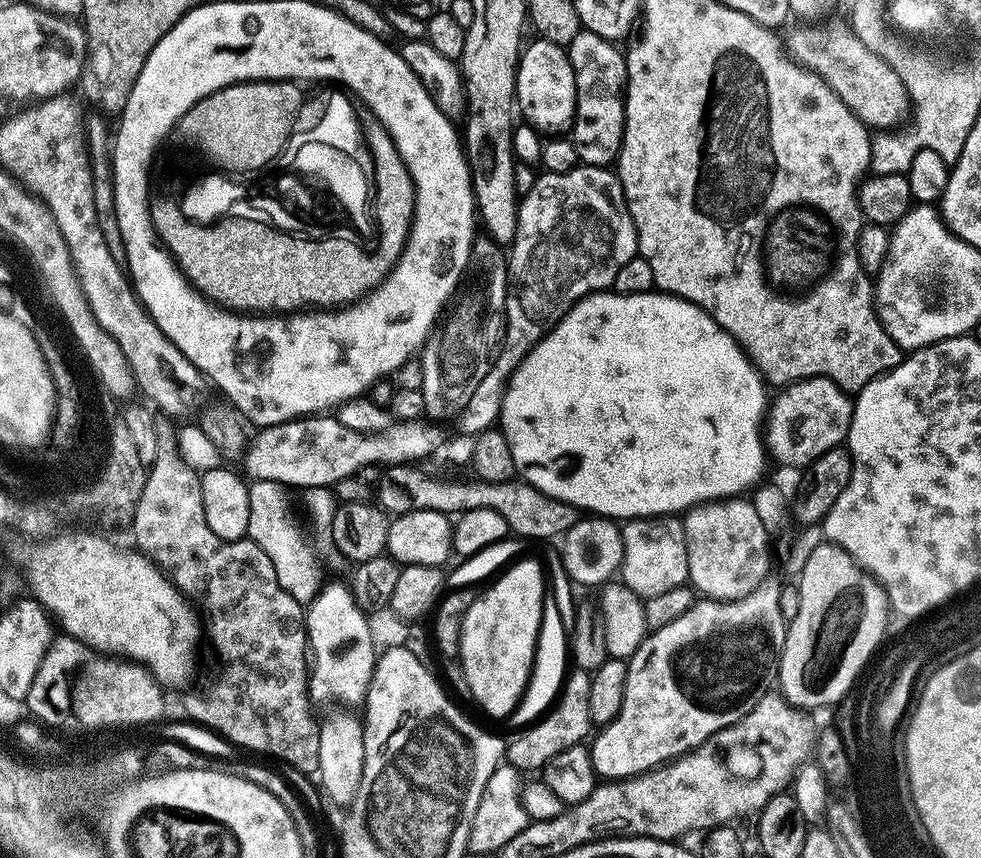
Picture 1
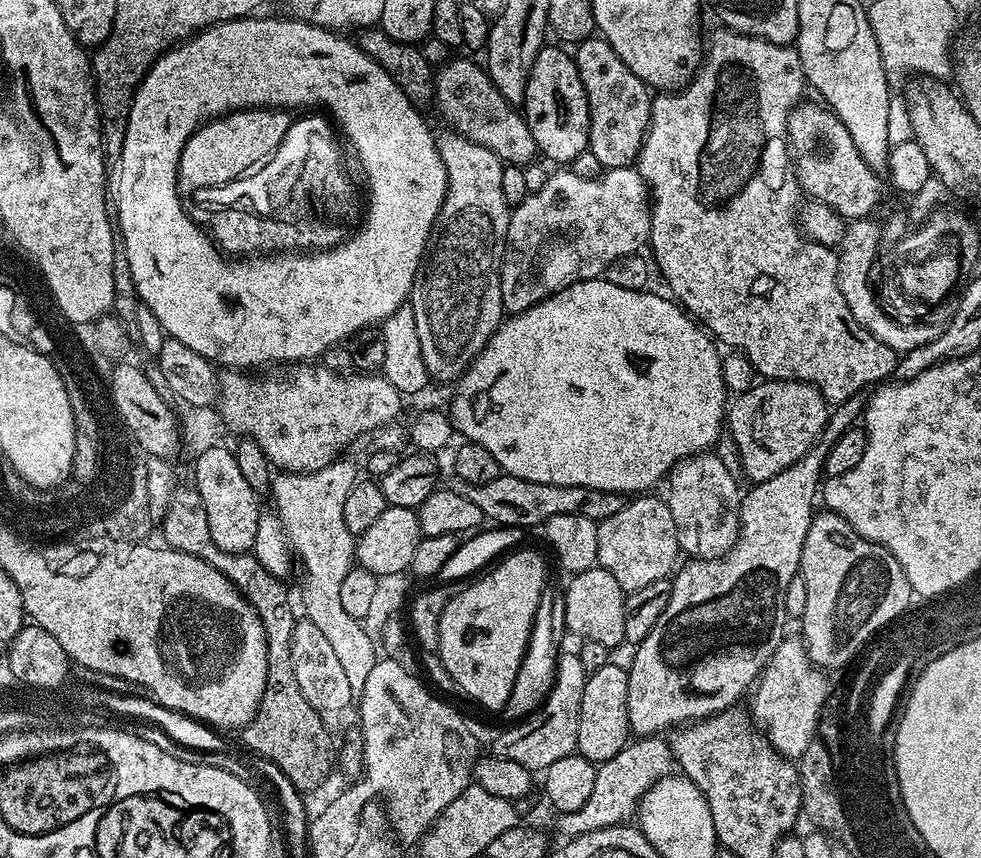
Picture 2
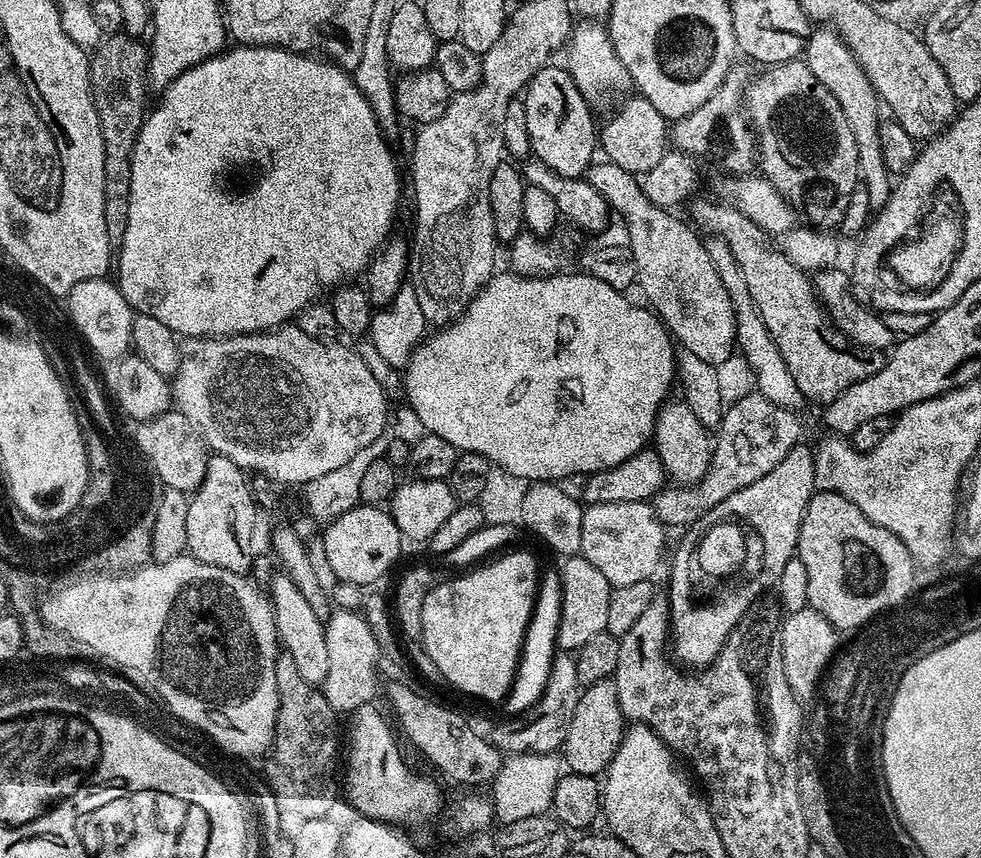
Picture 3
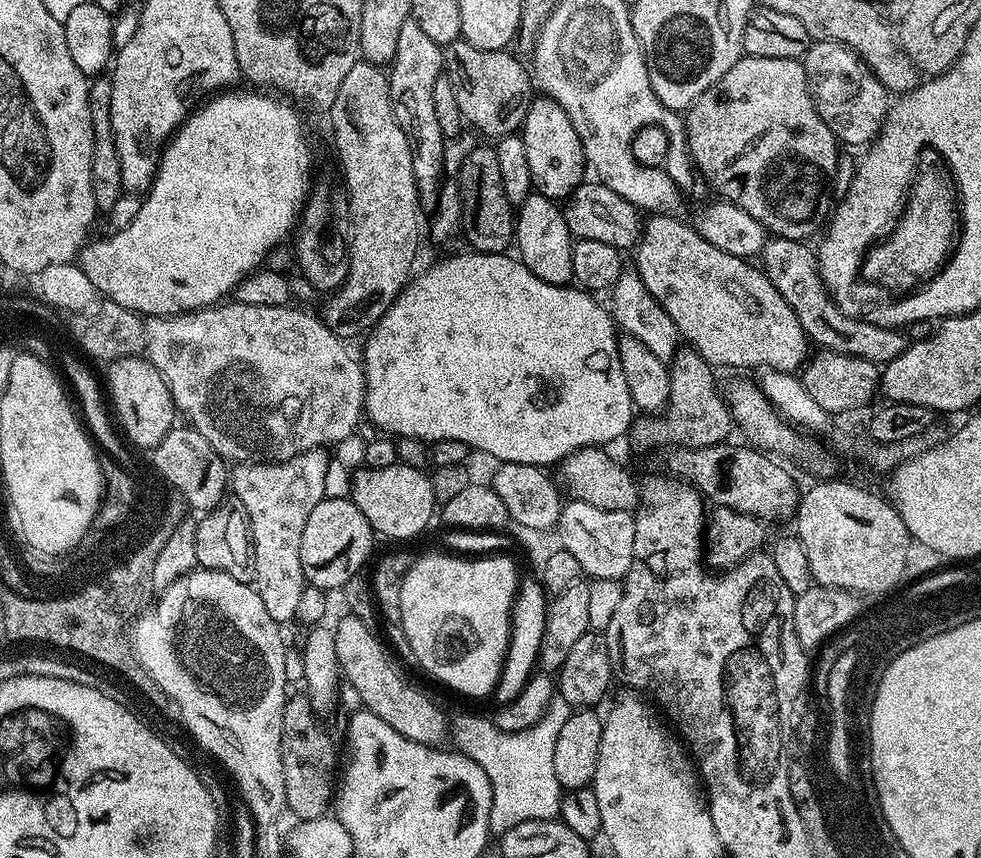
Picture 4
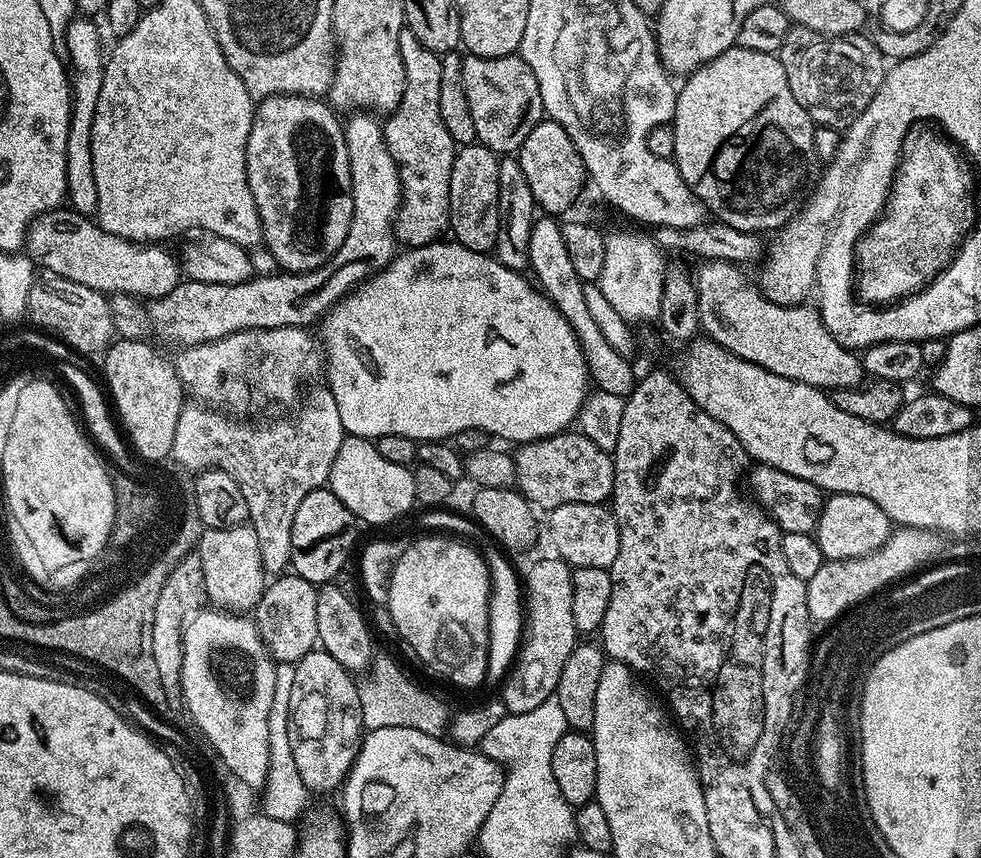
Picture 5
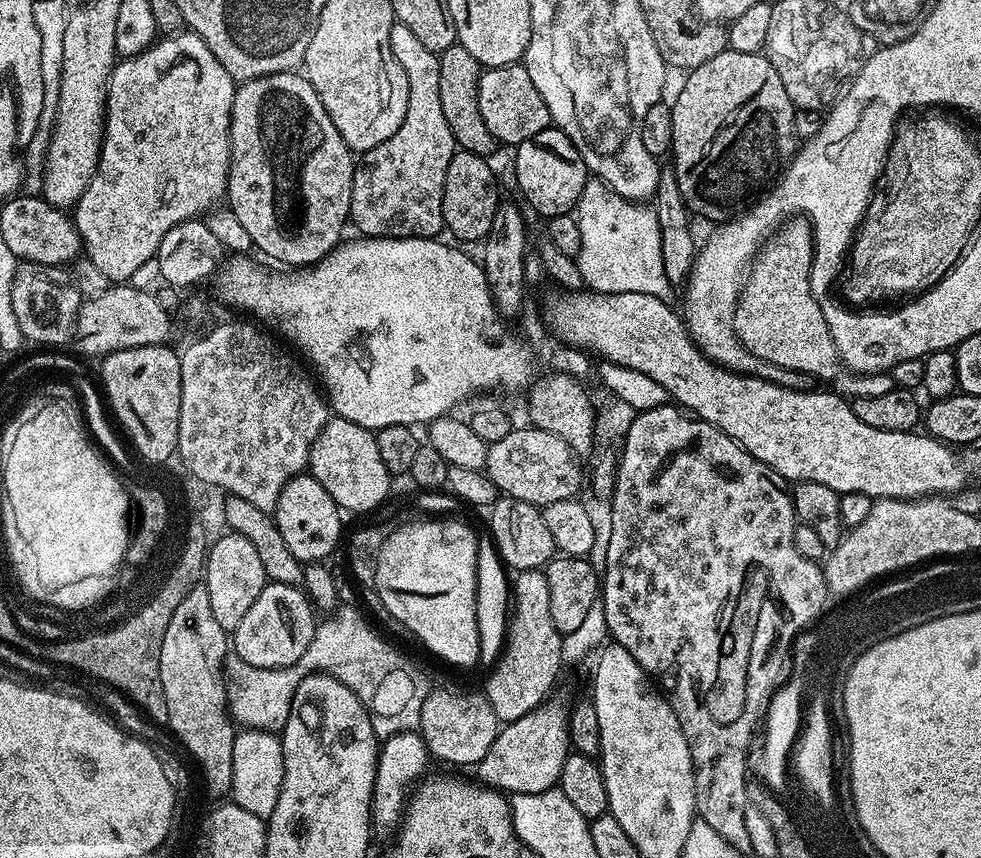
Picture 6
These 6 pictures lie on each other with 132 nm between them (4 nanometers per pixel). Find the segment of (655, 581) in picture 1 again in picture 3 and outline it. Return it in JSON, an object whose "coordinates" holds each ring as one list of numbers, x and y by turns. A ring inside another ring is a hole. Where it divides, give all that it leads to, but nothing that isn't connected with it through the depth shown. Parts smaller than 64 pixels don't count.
{"coordinates":[[606,502,589,504,582,514,582,546,579,555,587,558,613,588,631,586,634,582,652,580,660,568,660,559,664,556,664,532,666,525,656,516,648,502]]}

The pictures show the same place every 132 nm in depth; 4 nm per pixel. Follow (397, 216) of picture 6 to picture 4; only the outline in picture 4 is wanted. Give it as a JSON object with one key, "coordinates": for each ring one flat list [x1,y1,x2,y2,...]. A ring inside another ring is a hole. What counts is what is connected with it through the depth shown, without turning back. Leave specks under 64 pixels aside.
{"coordinates":[[410,18,402,22,402,30,398,30,398,44,394,46,394,58,388,72,388,90,392,94,394,118,398,118,402,130,412,142,414,178,420,203,428,210,435,209,436,202,440,199,440,175,446,172,446,137,434,114,434,82,443,71,444,49,441,44,428,37,416,20]]}

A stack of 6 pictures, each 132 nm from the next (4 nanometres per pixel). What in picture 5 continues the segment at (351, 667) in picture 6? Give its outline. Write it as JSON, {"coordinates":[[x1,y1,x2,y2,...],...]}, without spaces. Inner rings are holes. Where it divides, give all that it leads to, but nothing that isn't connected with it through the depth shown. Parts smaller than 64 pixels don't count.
{"coordinates":[[377,655,364,678,364,681,359,681,358,687,360,705,369,729,402,726,410,730,422,730,431,736,445,735,450,724,450,711,448,712,447,706,434,693,419,688,390,657]]}

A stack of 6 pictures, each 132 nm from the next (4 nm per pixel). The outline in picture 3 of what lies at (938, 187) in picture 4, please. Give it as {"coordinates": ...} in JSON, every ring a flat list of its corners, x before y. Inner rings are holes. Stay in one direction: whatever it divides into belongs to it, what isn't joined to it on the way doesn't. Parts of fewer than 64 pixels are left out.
{"coordinates":[[944,186,933,192,919,231,907,242,901,243,887,253,886,266,900,279,905,289,931,290,944,281,946,274,950,274,950,266,954,266,962,241,964,241,964,211,958,194,953,188]]}

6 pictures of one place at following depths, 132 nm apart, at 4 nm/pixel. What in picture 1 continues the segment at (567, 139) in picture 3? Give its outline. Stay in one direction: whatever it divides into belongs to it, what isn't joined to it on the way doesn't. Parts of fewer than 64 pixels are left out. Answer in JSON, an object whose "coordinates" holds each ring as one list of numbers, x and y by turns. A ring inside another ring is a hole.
{"coordinates":[[539,38,533,39,533,44,529,43,527,47,520,53,520,67,516,70,516,99,514,101,515,107,524,115,522,118,523,123,537,130,537,132,543,134,548,138,556,138,561,134,567,133,571,129,572,121,576,118,576,83,574,82,574,70,570,66,570,58,567,51,561,45,550,42,549,40,541,40]]}

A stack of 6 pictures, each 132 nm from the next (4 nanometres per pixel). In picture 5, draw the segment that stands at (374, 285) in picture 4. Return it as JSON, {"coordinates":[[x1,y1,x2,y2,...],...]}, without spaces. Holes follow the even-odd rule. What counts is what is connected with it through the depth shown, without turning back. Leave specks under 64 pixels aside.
{"coordinates":[[352,114,343,125,344,141,350,158,350,182,354,214,350,222,350,234,346,242,320,268,309,272,289,272,271,276,256,276,245,284,211,284,185,279,174,286,170,294,160,296,147,305,148,323,153,333,157,332,164,340,176,346,205,344,218,338,226,338,247,328,302,328,315,325,323,320,332,307,354,288,360,287,365,280,371,280,377,272,388,267,398,255,396,239,396,212,400,208,400,172,396,169,394,158,384,141,381,121,372,114]]}

